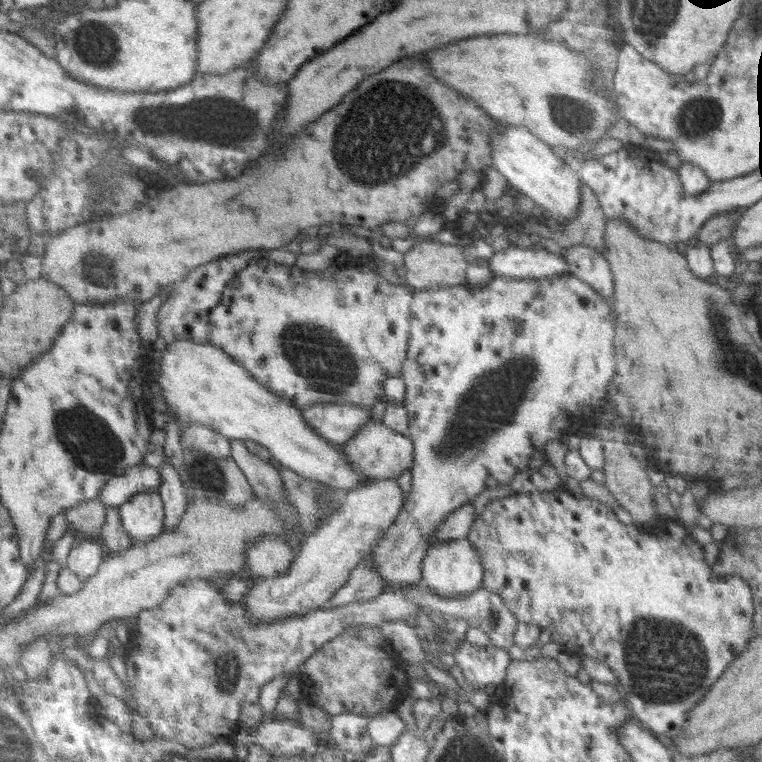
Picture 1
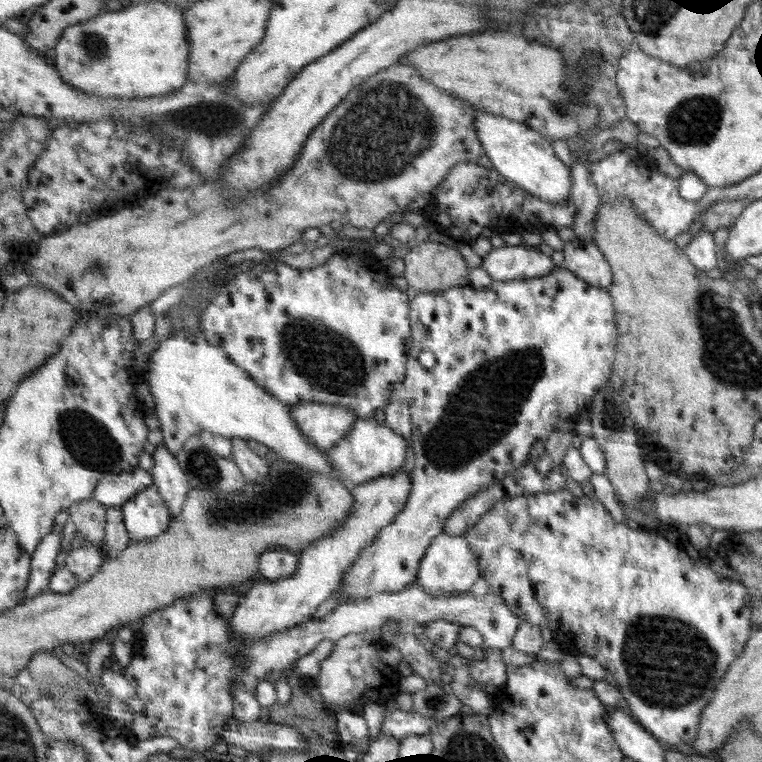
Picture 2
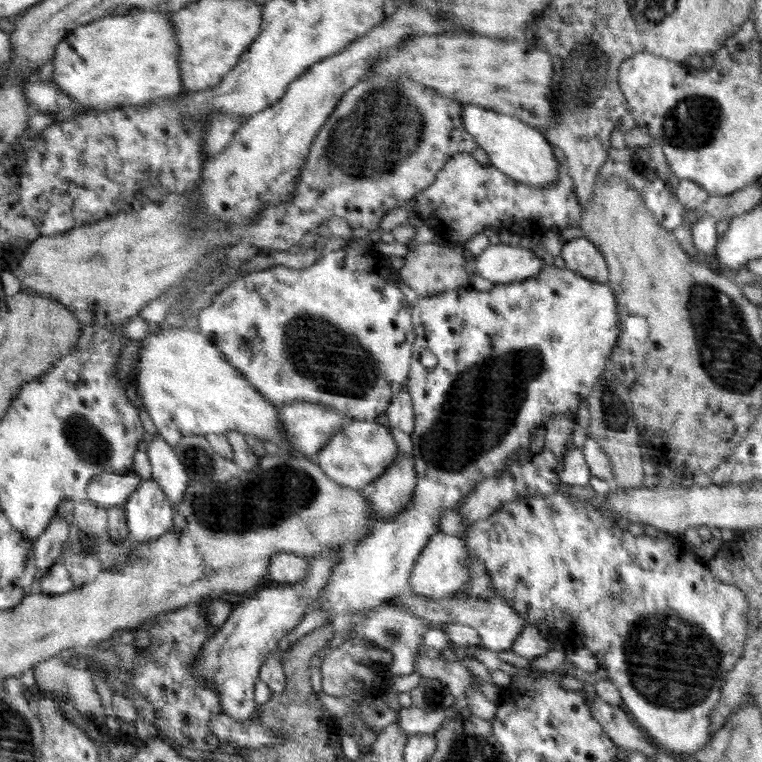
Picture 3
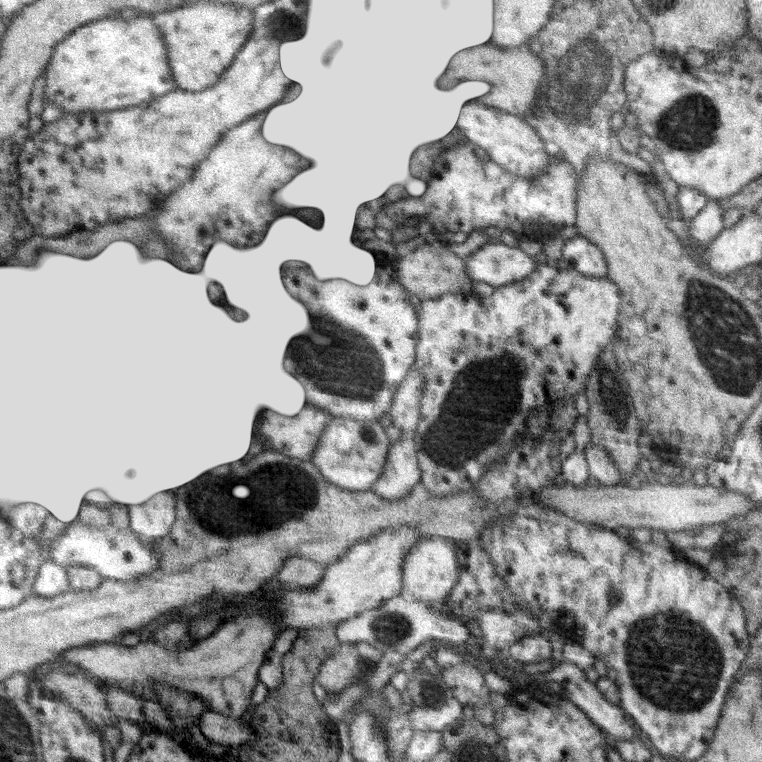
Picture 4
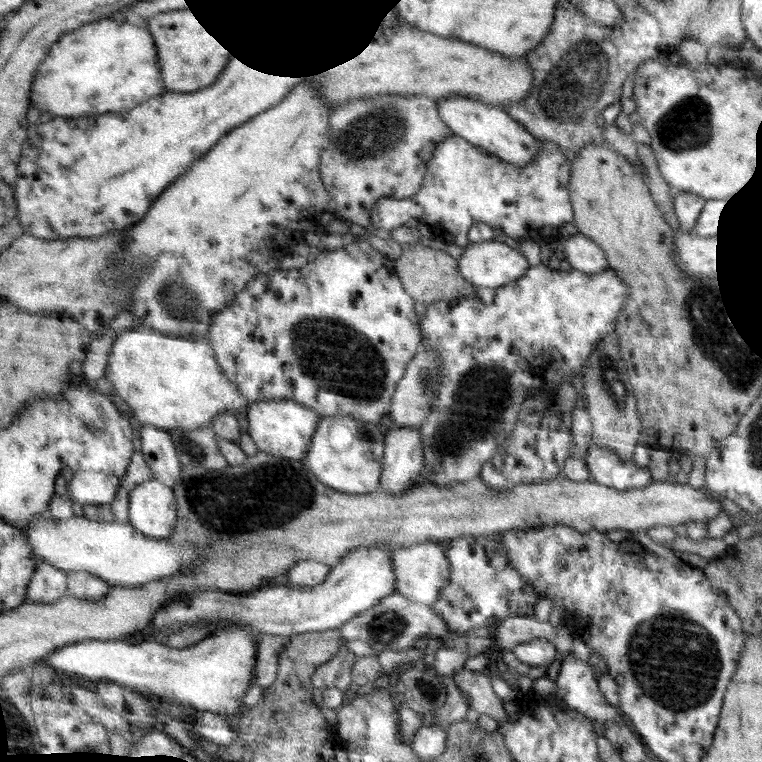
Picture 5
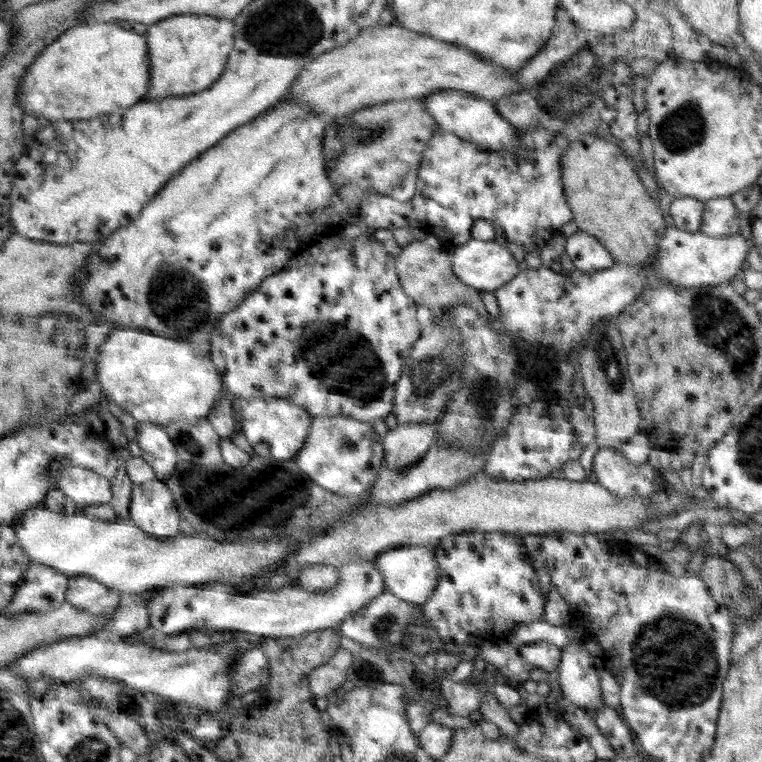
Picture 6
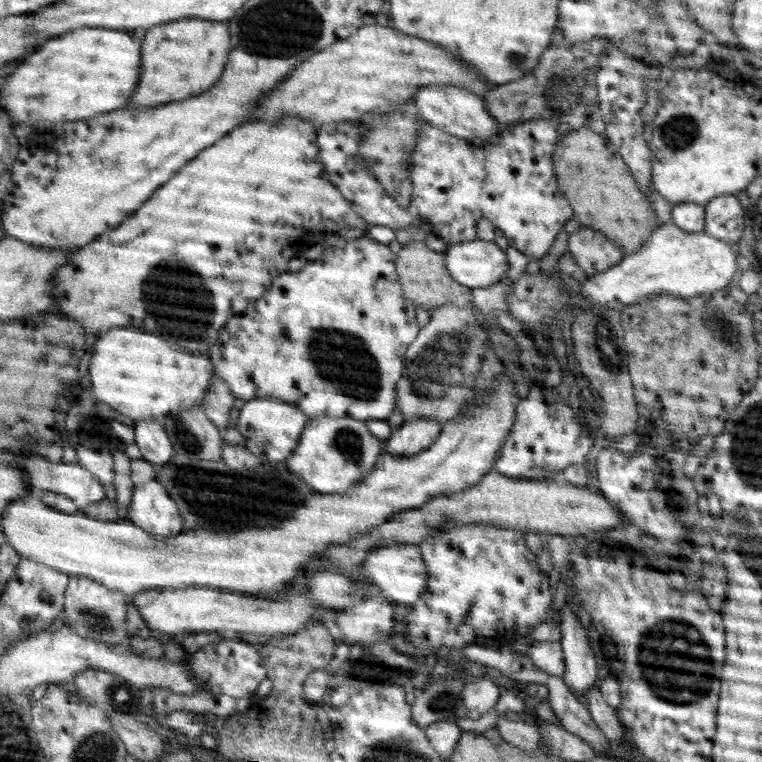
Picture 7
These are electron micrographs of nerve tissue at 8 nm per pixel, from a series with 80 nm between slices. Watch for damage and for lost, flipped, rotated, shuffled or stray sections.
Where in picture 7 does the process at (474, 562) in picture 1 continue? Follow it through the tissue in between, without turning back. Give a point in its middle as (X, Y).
(399, 571)

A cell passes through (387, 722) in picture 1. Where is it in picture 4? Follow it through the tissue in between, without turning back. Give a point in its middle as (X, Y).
(422, 719)

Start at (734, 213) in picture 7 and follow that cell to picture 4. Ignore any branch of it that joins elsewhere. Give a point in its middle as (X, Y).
(705, 226)

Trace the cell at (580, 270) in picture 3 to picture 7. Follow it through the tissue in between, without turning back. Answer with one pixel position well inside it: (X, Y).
(591, 250)

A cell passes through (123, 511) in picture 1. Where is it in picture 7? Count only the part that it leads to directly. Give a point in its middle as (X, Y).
(152, 509)

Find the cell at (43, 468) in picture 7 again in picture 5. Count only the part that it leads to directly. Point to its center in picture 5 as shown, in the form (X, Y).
(88, 488)

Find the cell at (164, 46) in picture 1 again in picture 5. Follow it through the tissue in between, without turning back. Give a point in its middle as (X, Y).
(107, 66)

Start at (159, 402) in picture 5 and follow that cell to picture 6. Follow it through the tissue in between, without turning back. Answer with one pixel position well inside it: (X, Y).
(157, 379)

